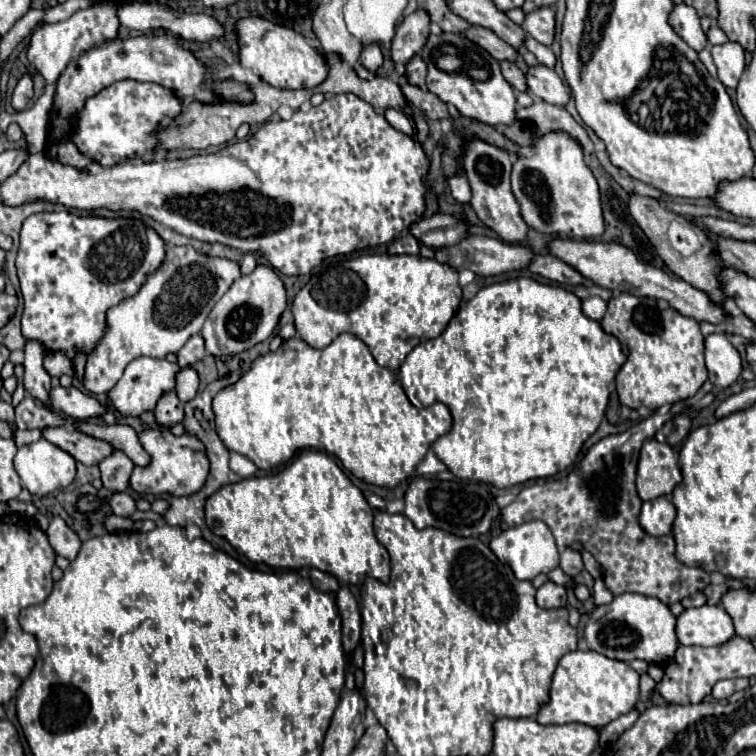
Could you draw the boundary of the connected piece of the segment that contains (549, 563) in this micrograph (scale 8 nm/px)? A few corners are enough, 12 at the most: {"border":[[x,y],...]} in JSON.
{"border":[[539,520],[501,532],[489,546],[519,580],[559,566]]}

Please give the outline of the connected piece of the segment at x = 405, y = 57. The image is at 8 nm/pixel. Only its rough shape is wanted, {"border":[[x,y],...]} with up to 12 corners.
{"border":[[427,10],[403,18],[393,38],[391,58],[407,64],[429,36]]}

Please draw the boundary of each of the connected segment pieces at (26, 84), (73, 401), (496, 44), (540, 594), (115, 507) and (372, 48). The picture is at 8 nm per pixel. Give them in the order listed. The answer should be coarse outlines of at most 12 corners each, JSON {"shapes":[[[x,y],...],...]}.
{"shapes":[[[25,74],[15,86],[11,104],[23,110],[33,98],[33,80]],[[63,386],[51,390],[51,408],[73,420],[107,412],[95,396]],[[471,26],[463,36],[495,60],[515,60],[517,52],[487,28]],[[551,580],[537,588],[541,608],[567,604],[567,590]],[[113,492],[107,498],[115,516],[131,516],[137,510],[127,492]],[[377,44],[363,46],[359,62],[369,72],[377,72],[383,64]]]}

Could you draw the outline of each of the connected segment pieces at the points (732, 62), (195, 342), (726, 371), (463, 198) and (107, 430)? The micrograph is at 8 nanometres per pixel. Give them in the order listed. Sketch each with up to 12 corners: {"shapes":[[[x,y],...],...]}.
{"shapes":[[[737,42],[711,48],[719,80],[737,88],[745,50]],[[191,336],[179,350],[179,364],[187,368],[205,358],[201,336]],[[725,334],[705,338],[705,364],[717,388],[735,384],[741,356]],[[463,168],[449,178],[451,196],[459,204],[471,200]],[[77,422],[89,436],[123,450],[135,466],[149,466],[151,456],[127,424],[97,426]]]}

